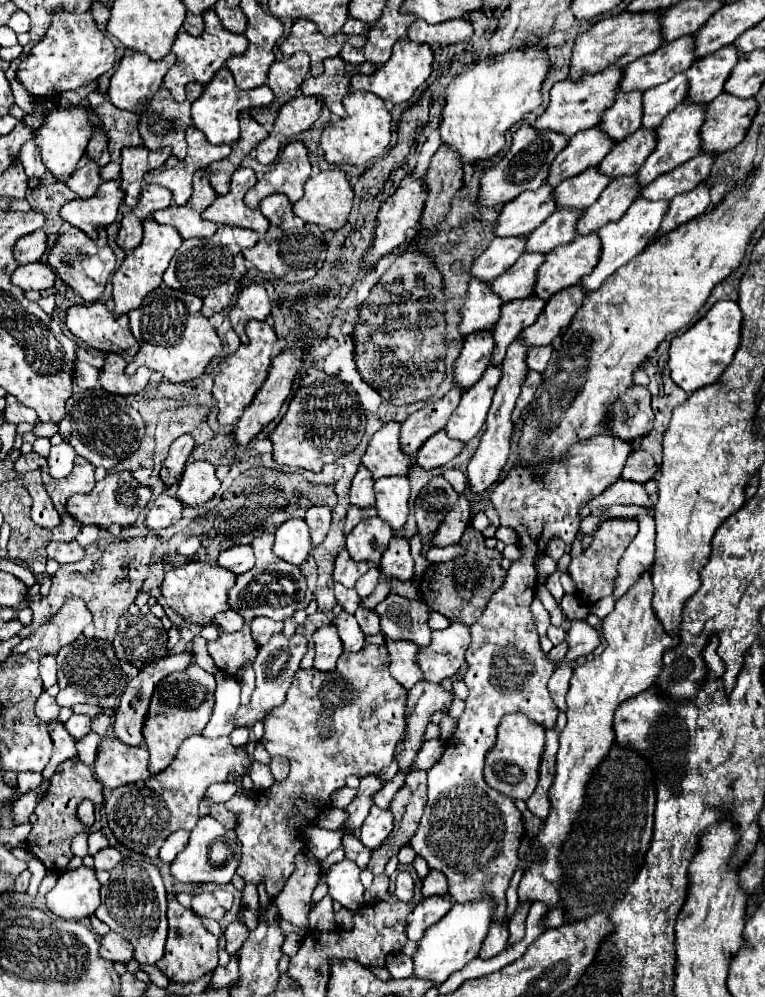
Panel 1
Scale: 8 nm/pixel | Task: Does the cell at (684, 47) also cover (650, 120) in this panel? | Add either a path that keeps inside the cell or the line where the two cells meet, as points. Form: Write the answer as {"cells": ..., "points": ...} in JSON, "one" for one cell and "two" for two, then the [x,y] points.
{"cells":"two","points":[[643,92],[653,89],[658,85],[666,84],[666,81],[670,81],[678,73],[685,73]]}

